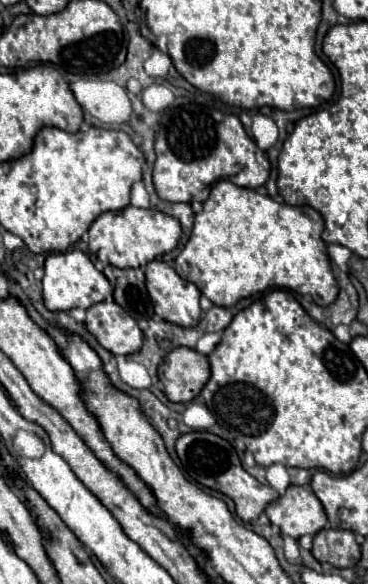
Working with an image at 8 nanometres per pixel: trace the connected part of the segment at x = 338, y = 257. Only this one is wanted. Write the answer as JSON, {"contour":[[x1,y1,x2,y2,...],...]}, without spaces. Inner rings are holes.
{"contour":[[327,245,327,249,329,249,329,257,331,257,331,261,333,261,339,269,347,271,347,261,349,261,351,251,349,251,347,247,343,247,343,245]]}

